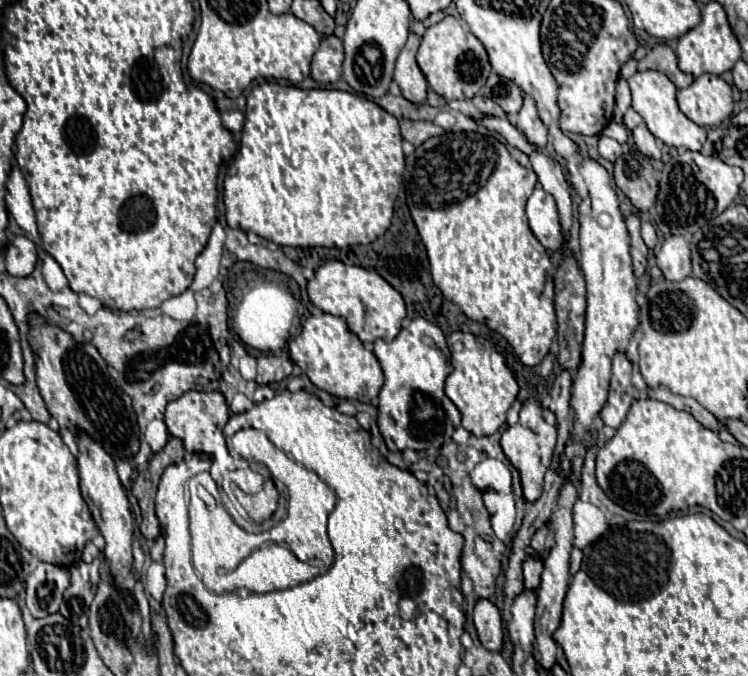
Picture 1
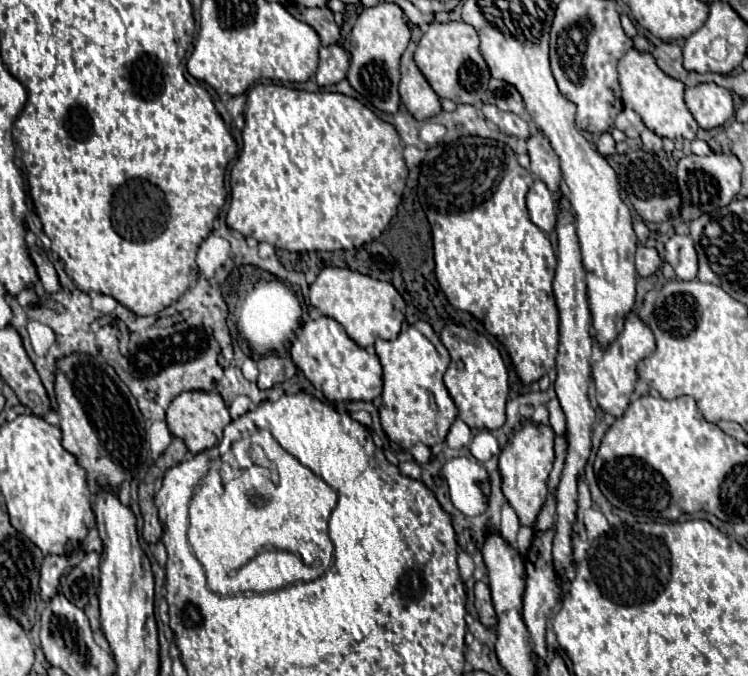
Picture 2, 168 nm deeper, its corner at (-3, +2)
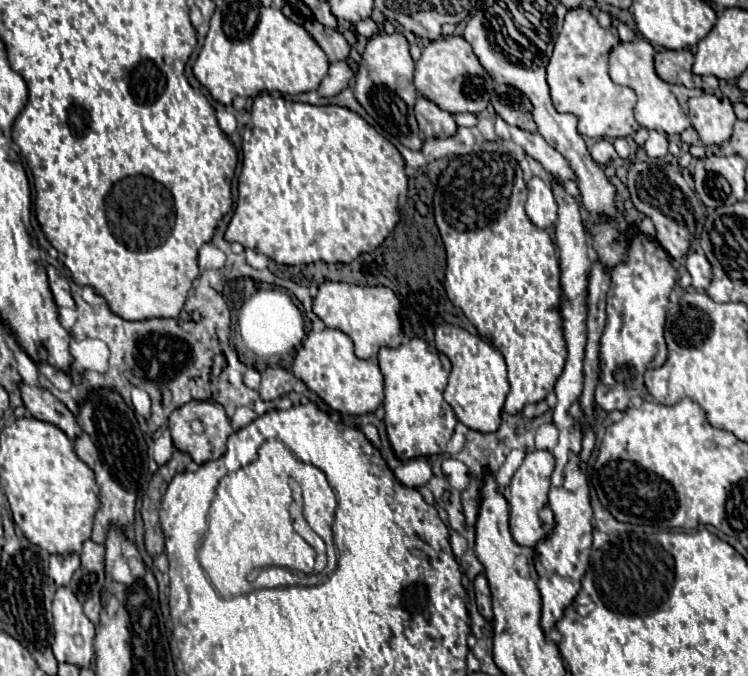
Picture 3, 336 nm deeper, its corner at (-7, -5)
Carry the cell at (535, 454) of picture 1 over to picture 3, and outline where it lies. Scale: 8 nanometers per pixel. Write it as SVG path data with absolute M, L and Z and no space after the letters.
M534 450L526 454L522 466L512 476L512 484L508 490L510 504L510 532L516 544L534 548L540 540L544 540L554 528L554 512L548 506L548 490L550 490L550 474L554 470L554 456L548 450Z

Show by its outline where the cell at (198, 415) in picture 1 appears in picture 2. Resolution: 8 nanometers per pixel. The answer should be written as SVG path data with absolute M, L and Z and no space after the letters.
M184 391L172 399L166 409L166 423L174 437L182 439L190 453L200 453L210 447L216 447L222 441L222 431L230 423L228 407L220 393L216 391Z

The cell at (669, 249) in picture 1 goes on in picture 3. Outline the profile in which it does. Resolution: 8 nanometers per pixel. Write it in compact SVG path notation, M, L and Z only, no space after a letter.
M690 252L686 256L686 268L692 276L692 286L696 290L706 290L712 282L712 266L710 262L706 260L704 254L698 254L698 252Z

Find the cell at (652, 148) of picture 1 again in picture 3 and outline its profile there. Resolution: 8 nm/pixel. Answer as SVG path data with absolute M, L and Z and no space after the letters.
M650 130L650 138L646 140L644 144L644 150L650 158L662 158L668 154L668 140L664 134L656 132L656 130Z

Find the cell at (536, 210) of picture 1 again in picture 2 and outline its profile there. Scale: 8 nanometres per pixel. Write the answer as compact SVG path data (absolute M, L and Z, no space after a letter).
M536 179L528 197L526 197L530 219L536 227L540 227L544 233L554 231L554 197L550 189L544 185L544 181Z

